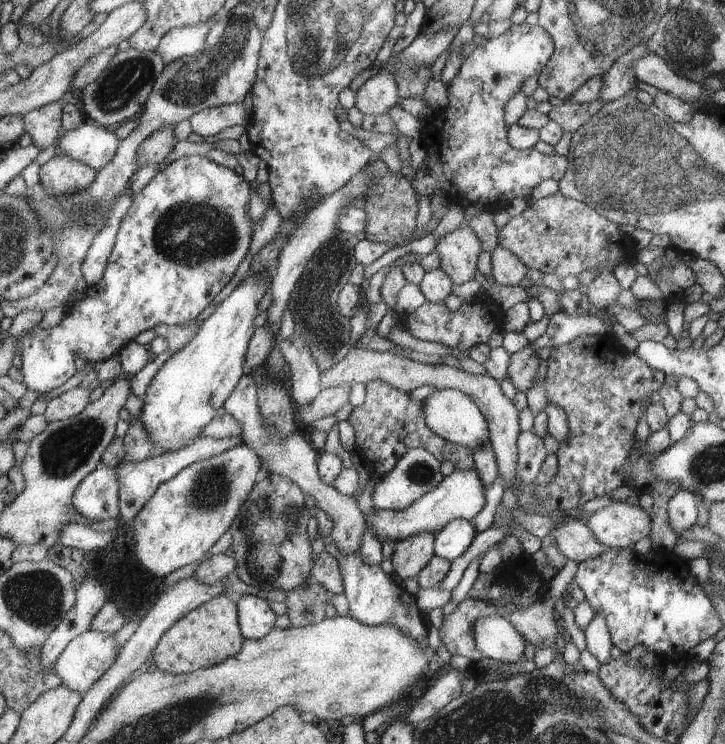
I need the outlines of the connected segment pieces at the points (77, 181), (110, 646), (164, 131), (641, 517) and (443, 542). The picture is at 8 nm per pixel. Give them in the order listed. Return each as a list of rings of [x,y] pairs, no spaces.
[[[57,153],[43,165],[40,181],[48,193],[62,195],[89,188],[98,172],[77,159]]]
[[[89,630],[74,638],[53,667],[61,680],[61,685],[72,691],[86,693],[92,684],[96,684],[115,664],[116,648],[116,640],[110,633]]]
[[[174,127],[160,128],[137,151],[136,162],[140,167],[161,163],[172,152],[178,140],[174,137]]]
[[[614,501],[588,518],[588,528],[603,545],[633,549],[636,542],[651,535],[651,516],[639,505]]]
[[[455,519],[435,534],[435,557],[450,562],[459,559],[475,541],[477,530],[465,519]]]

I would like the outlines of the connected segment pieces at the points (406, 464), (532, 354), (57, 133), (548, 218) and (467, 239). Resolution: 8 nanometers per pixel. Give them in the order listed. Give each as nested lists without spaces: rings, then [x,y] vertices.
[[[414,448],[410,450],[395,468],[388,472],[375,484],[376,494],[372,496],[376,509],[390,511],[404,511],[412,507],[419,499],[427,495],[442,483],[440,474],[440,460],[436,456],[427,452],[424,448]]]
[[[530,342],[525,348],[511,355],[507,378],[512,381],[516,390],[526,393],[532,388],[541,361]]]
[[[62,98],[60,101],[22,115],[25,134],[28,134],[41,150],[57,142],[63,133],[61,117],[64,103],[66,102]]]
[[[560,192],[528,204],[520,216],[510,218],[510,222],[500,228],[498,239],[498,243],[518,256],[528,269],[553,273],[560,279],[569,275],[578,277],[582,270],[594,266],[608,266],[606,270],[613,271],[628,244],[612,221],[590,205],[564,197]]]
[[[466,224],[437,238],[435,252],[440,260],[439,268],[453,284],[462,285],[473,280],[482,250],[478,234]]]

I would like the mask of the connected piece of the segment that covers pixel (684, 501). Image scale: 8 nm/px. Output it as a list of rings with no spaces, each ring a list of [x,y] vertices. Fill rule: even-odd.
[[[681,489],[667,503],[669,524],[678,536],[690,530],[696,523],[698,516],[698,498],[696,493]]]

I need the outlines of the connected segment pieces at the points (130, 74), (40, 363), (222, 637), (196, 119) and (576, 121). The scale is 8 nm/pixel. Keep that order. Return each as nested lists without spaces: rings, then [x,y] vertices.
[[[131,47],[124,52],[118,52],[110,62],[109,68],[104,70],[91,84],[80,90],[80,108],[86,120],[94,121],[103,128],[114,130],[122,122],[134,118],[140,113],[152,93],[156,78],[162,73],[166,64],[159,53],[155,51],[138,51]]]
[[[207,156],[182,157],[168,164],[142,192],[130,194],[130,199],[132,205],[122,220],[102,280],[92,288],[88,286],[82,300],[67,308],[67,316],[58,326],[34,328],[18,337],[16,354],[22,355],[20,371],[23,383],[30,390],[44,394],[62,386],[77,373],[74,370],[76,358],[96,364],[111,359],[143,331],[160,326],[182,326],[196,320],[196,316],[232,280],[250,248],[250,186],[234,169],[228,170]]]
[[[222,594],[176,622],[160,638],[154,648],[151,661],[153,668],[164,673],[189,674],[224,663],[224,660],[238,655],[244,640],[242,630],[239,628],[238,605],[232,598]]]
[[[237,103],[198,111],[190,118],[190,124],[194,133],[206,138],[232,126],[242,125],[247,130],[250,121],[243,104]]]
[[[598,100],[590,103],[573,104],[564,101],[560,106],[554,106],[547,114],[550,121],[556,122],[563,133],[574,133],[581,125],[584,125],[597,111],[602,109],[606,101]]]

